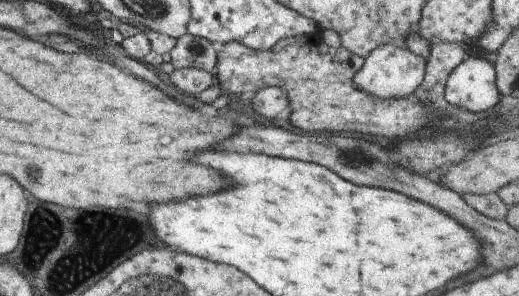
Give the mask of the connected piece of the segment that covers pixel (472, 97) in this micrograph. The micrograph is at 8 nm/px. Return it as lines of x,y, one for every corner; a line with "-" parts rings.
469,55
451,71
444,85
443,104
483,113
500,103
494,67
482,57

